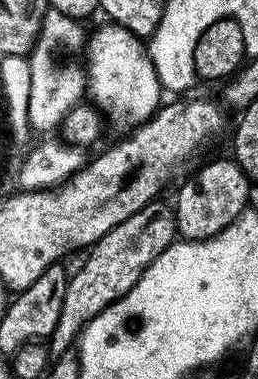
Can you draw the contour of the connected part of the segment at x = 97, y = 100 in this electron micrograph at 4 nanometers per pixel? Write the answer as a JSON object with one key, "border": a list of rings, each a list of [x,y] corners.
{"border":[[[105,25],[89,35],[84,51],[84,62],[88,67],[88,94],[91,99],[94,97],[93,105],[103,115],[111,114],[129,128],[137,128],[158,113],[164,89],[143,39],[123,26]]]}

